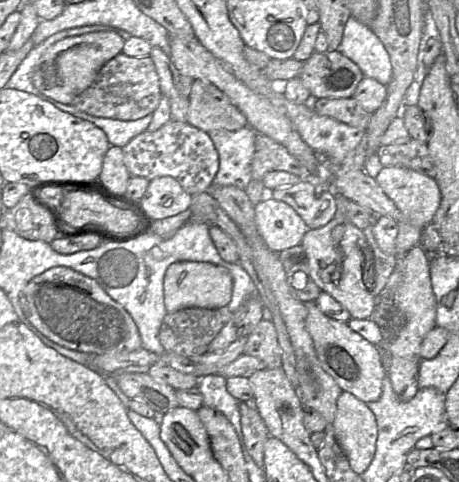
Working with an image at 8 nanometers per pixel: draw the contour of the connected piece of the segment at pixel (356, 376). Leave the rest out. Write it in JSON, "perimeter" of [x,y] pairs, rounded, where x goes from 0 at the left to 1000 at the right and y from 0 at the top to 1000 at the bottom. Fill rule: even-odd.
{"perimeter":[[[686,627],[669,631],[671,651],[667,660],[669,683],[680,699],[691,741],[704,766],[728,786],[749,813],[760,813],[793,836],[817,834],[832,817],[834,786],[845,778],[832,739],[819,716],[806,712],[784,693],[769,687],[756,668],[734,666],[699,647]]]}

